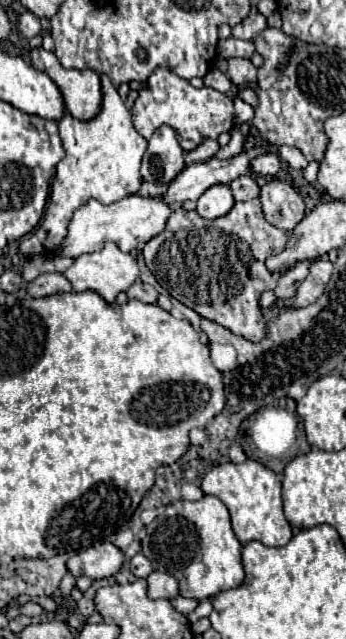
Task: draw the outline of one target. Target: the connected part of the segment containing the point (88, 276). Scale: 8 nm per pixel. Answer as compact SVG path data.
M108 242L100 252L92 252L92 254L78 256L74 260L74 264L64 272L64 276L74 286L74 292L94 290L106 302L114 304L116 302L116 296L120 292L126 292L140 278L140 270L138 270L138 264L136 264L136 258L134 256L124 254L122 250L118 250L118 246L114 242Z

